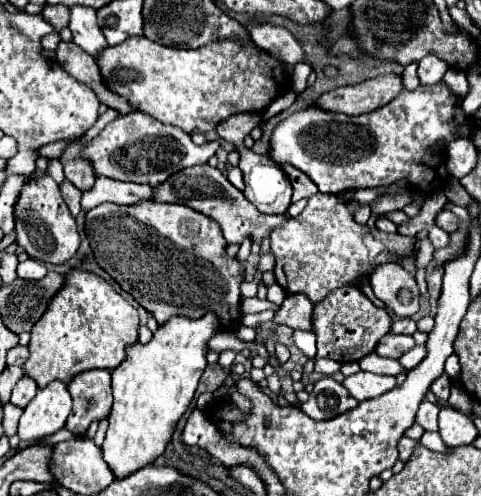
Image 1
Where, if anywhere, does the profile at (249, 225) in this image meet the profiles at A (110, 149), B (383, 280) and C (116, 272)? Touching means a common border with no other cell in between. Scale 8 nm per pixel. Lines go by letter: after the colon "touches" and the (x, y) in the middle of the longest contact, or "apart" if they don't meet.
A: touches (178, 171)
B: apart
C: touches (196, 211)

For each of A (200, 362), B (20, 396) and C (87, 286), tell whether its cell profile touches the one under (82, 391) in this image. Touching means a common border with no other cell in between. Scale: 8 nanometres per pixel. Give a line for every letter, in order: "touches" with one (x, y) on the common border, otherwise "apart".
A: touches (111, 392)
B: apart
C: touches (88, 369)

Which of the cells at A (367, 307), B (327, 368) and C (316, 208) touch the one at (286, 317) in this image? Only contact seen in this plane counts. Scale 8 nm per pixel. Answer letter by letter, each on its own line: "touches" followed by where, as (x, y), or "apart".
A: touches (311, 317)
B: apart
C: touches (302, 293)

